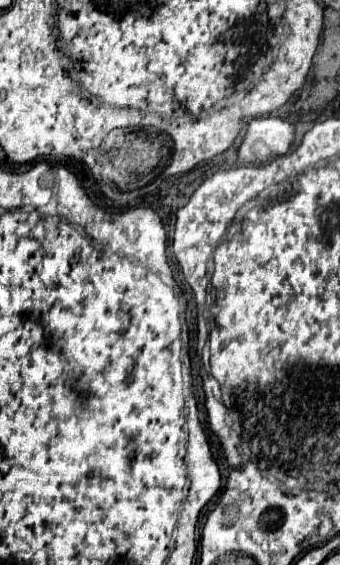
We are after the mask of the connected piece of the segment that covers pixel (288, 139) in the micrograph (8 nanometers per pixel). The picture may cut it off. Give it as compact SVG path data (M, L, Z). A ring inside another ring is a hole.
M276 116L256 118L250 122L246 138L238 148L238 156L252 164L264 164L276 156L288 154L294 136L296 130L288 120Z

